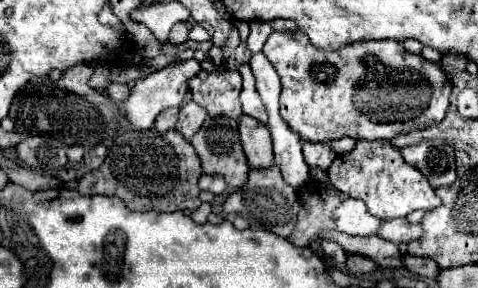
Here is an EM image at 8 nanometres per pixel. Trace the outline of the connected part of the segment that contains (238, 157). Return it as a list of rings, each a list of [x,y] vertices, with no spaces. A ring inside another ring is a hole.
[[[216,116],[208,118],[208,124],[204,124],[196,136],[192,138],[192,146],[196,148],[200,160],[202,160],[202,170],[204,174],[220,174],[224,176],[226,184],[230,188],[242,188],[248,182],[248,172],[250,166],[246,162],[246,156],[240,146],[238,138],[238,120],[228,118],[228,116]]]

